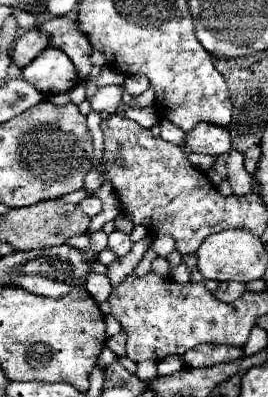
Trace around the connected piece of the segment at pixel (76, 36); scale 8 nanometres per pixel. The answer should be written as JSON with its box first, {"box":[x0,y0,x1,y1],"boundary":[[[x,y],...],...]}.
{"box":[38,17,92,79],"boundary":[[[54,17],[46,23],[42,23],[38,29],[48,33],[50,47],[64,51],[72,59],[72,63],[76,65],[78,75],[82,79],[86,79],[90,75],[92,47],[88,43],[88,37],[84,37],[84,33],[78,29],[78,25],[70,17]]]}

